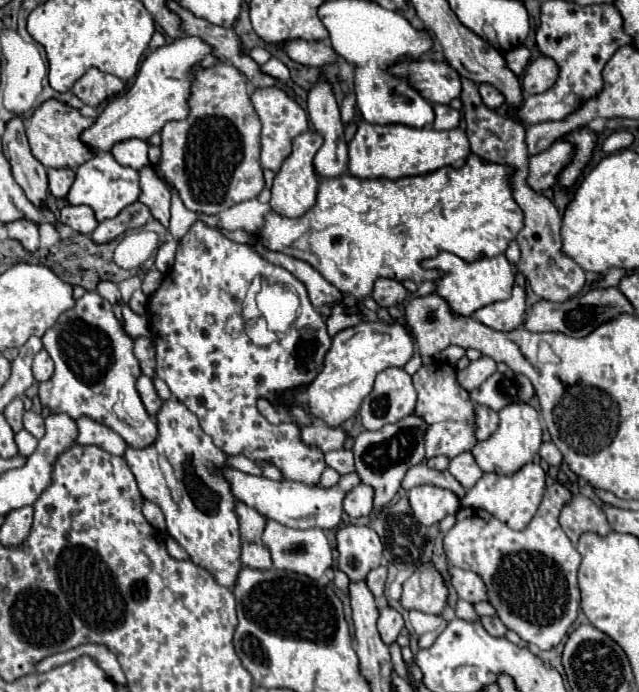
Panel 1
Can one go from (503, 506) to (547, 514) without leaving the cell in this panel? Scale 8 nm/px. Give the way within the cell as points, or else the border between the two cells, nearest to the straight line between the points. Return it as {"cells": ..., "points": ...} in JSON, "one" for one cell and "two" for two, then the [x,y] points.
{"cells":"two","points":[[460,507],[482,508],[487,510],[497,520],[504,522],[510,529],[516,531],[523,530],[537,513],[548,482]]}

